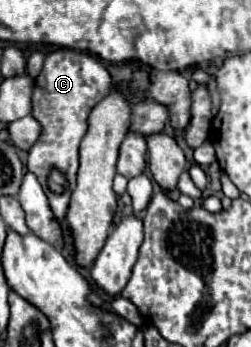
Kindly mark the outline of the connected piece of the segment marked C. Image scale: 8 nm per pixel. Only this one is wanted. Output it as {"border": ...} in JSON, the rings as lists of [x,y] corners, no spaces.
{"border":[[[58,49],[46,55],[44,59],[44,67],[40,71],[40,75],[34,79],[34,93],[32,93],[32,117],[40,123],[42,133],[38,137],[38,141],[32,145],[30,155],[28,155],[28,171],[34,173],[40,181],[40,185],[44,187],[48,199],[50,199],[50,207],[54,211],[54,215],[62,221],[68,209],[68,201],[70,201],[70,193],[76,187],[76,171],[78,171],[78,145],[80,139],[86,133],[86,119],[90,109],[110,93],[110,73],[106,71],[106,67],[102,63],[98,63],[92,55],[82,53],[82,51],[72,51],[72,49]]]}

